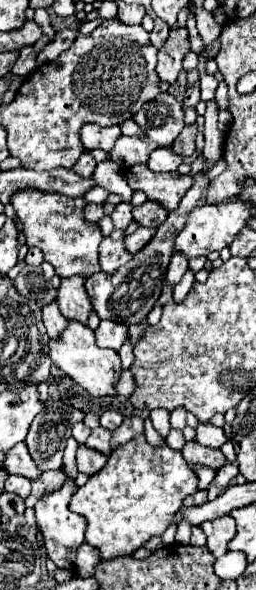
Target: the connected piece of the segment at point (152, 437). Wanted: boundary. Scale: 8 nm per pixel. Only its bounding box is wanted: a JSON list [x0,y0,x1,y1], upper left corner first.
[145,419,165,447]

